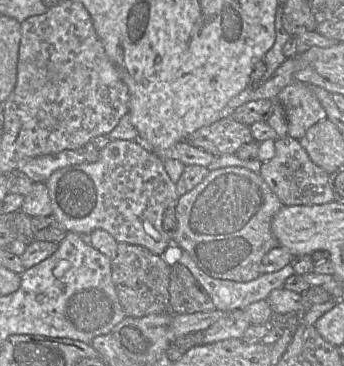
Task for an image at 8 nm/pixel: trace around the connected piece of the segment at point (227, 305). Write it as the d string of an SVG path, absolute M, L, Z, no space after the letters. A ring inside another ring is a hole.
M181 250L178 263L188 268L211 298L215 309L219 311L243 309L253 302L264 300L271 291L281 288L286 279L295 274L292 266L288 264L279 271L261 274L249 282L216 279L205 274L190 255Z

